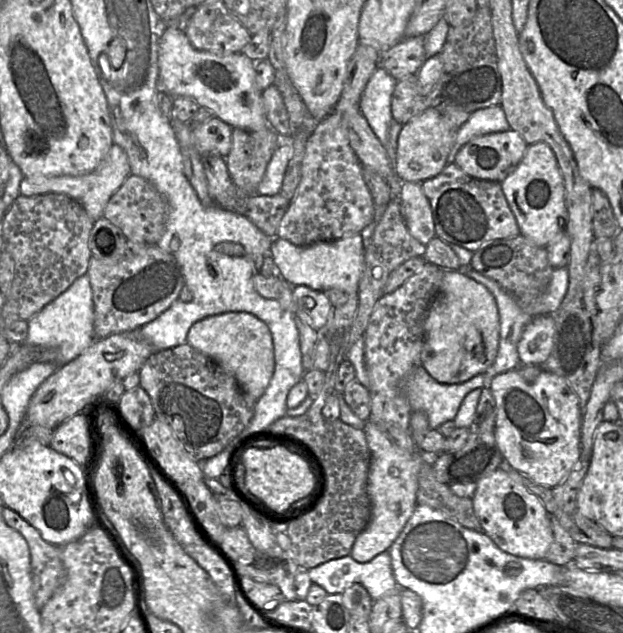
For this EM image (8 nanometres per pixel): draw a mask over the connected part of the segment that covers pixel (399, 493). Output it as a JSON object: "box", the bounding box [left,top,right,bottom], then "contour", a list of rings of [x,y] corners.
{"box":[350,419,440,563],"contour":[[[370,419],[366,421],[363,431],[371,454],[367,483],[367,491],[371,501],[371,518],[366,528],[357,536],[350,552],[350,556],[359,563],[369,562],[380,553],[390,549],[417,506],[418,474],[422,465],[426,462],[433,465],[440,455],[423,451],[417,447],[415,447],[414,452],[402,450],[392,444],[387,436]]]}

